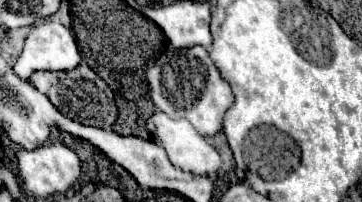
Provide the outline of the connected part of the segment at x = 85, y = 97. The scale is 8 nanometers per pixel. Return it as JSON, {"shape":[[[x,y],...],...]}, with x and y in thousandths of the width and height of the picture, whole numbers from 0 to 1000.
{"shape":[[[221,317],[204,347],[188,356],[94,356],[83,376],[88,416],[122,455],[138,505],[193,594],[221,604],[221,614],[249,614],[271,634],[309,634],[326,545],[315,515],[315,465],[298,436],[298,416],[238,317]]]}

